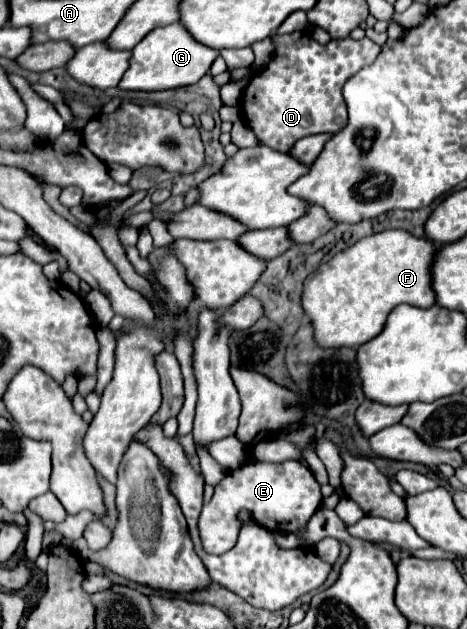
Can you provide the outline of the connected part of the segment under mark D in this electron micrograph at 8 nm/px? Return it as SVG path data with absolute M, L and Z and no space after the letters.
M292 32L286 36L274 34L272 38L276 40L274 58L264 70L260 70L258 74L250 78L250 82L246 84L242 92L242 100L240 100L244 118L248 120L248 126L256 134L258 142L274 150L288 152L294 148L296 140L304 136L322 134L322 132L330 132L330 134L340 132L340 128L344 128L344 124L348 122L348 112L346 112L346 104L342 98L342 86L362 66L372 64L372 60L376 60L376 56L380 54L380 46L368 38L362 38L362 40L342 38L342 40L330 40L328 44L318 44L304 32Z

